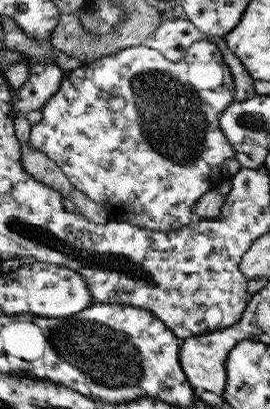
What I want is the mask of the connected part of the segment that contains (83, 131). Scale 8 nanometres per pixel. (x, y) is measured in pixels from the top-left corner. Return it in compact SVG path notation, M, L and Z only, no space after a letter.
M211 39L195 42L176 62L167 59L162 52L155 48L139 44L122 49L107 57L84 62L75 70L66 72L58 93L41 109L42 120L32 126L29 131L31 147L51 159L67 176L69 182L83 192L91 202L103 206L111 221L124 221L154 231L175 231L191 223L195 205L203 195L216 189L220 184L230 181L240 169L239 163L235 161L235 149L231 147L220 123L220 115L230 107L235 93L236 85L232 71L227 65L221 49Z

